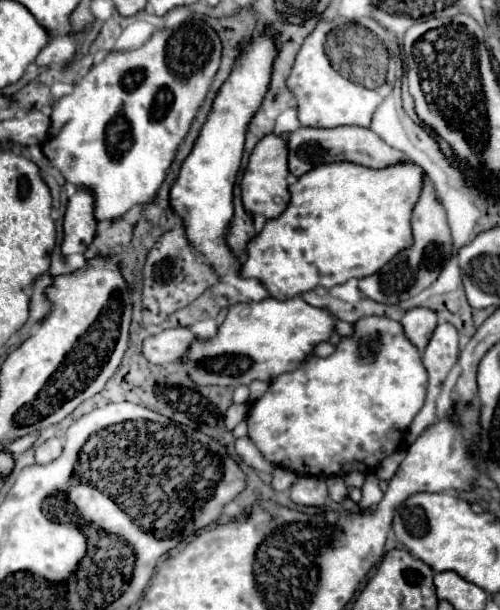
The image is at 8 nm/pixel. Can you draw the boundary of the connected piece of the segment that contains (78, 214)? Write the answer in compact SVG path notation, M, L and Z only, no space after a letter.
M79 187L75 195L69 199L63 229L65 229L65 239L61 245L63 255L67 257L71 253L85 253L97 229L95 197L87 187Z

